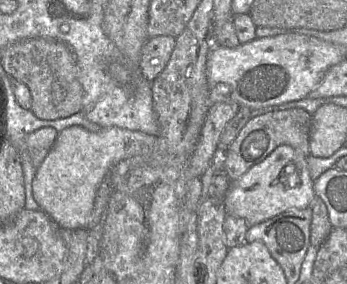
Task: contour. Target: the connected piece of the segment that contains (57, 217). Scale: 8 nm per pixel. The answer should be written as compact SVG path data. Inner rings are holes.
M70 126L59 132L54 145L32 181L33 197L58 227L85 228L94 208L101 182L120 161L132 157L151 157L157 136L119 127L90 132L81 126Z

